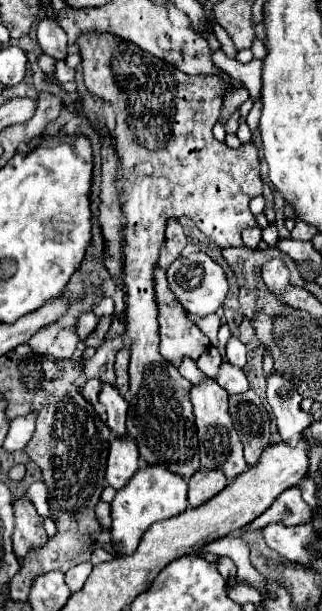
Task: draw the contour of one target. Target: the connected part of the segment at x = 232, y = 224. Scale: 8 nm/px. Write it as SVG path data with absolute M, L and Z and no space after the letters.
M91 33L77 39L81 51L81 67L85 77L85 87L99 99L111 103L117 115L117 153L123 165L123 213L127 217L125 227L125 301L127 301L127 335L131 337L131 363L129 363L129 413L127 431L137 443L139 455L149 465L165 465L169 471L189 479L199 465L195 417L191 411L191 401L187 399L187 389L191 383L183 379L175 365L163 361L159 355L159 325L157 325L157 305L155 291L151 285L151 271L157 265L159 249L165 243L165 225L169 219L189 217L195 225L219 247L243 247L241 231L253 227L255 217L249 211L249 201L263 193L263 183L259 177L259 151L255 143L245 143L239 149L231 149L213 137L213 125L219 121L223 97L231 89L221 77L187 77L177 69L171 69L165 61L127 45L105 33Z

